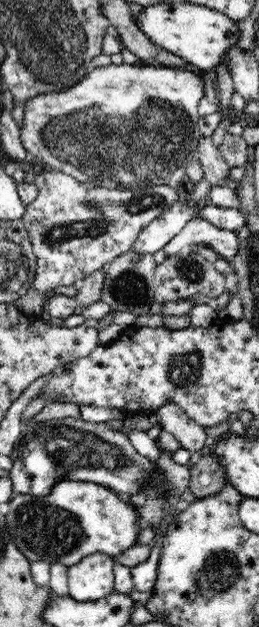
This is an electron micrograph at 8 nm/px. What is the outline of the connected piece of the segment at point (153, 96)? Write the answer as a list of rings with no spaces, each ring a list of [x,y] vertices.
[[[123,63],[120,65],[109,64],[95,67],[93,72],[85,74],[75,86],[63,90],[63,92],[51,92],[51,94],[37,94],[35,98],[27,100],[23,104],[23,122],[20,127],[21,141],[27,149],[30,157],[35,157],[45,168],[61,172],[71,176],[79,182],[89,182],[107,189],[130,190],[151,186],[171,185],[182,186],[187,181],[186,166],[191,161],[197,161],[199,157],[198,142],[202,138],[197,121],[199,120],[199,100],[205,96],[205,83],[201,77],[183,68],[157,67],[142,63],[141,66]]]

